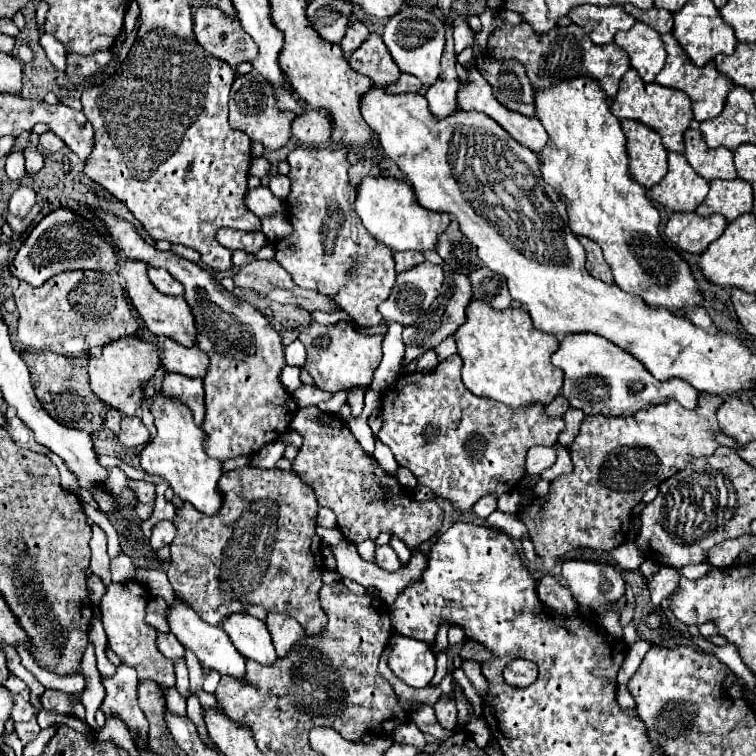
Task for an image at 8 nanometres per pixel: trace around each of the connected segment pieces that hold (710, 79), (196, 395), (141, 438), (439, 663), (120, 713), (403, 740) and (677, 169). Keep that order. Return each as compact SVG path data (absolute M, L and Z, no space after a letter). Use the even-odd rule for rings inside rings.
M666 33L662 35L662 41L664 41L664 47L666 47L666 65L664 69L656 75L656 83L664 85L664 87L672 87L672 89L678 89L678 91L684 91L690 101L692 101L692 113L694 113L694 121L708 121L708 119L714 119L722 113L724 109L724 103L726 103L726 95L728 91L732 89L732 81L728 81L728 77L720 75L716 71L716 65L710 61L706 63L704 67L696 67L692 65L692 61L688 59L688 55L682 51L682 47L678 45L678 41L674 39L672 33Z
M166 373L162 383L162 393L166 397L180 399L184 405L188 405L194 413L194 421L198 427L202 427L204 421L204 385L198 377L184 377L180 373Z
M122 417L122 429L118 433L118 441L124 445L124 447L142 447L146 441L148 441L150 433L148 429L144 427L142 419L140 417Z
M446 651L436 653L436 673L430 683L430 686L438 685L447 673L448 658Z
M118 665L112 677L101 676L101 681L106 689L102 711L108 717L120 717L142 743L148 741L148 721L136 701L136 671L128 665Z
M412 721L400 725L400 729L396 729L396 733L392 733L392 739L394 739L394 743L400 743L400 745L414 745L418 751L422 751L426 747L424 733Z
M668 151L668 173L666 177L650 189L650 197L678 213L694 211L708 195L710 183L702 179L688 161L674 151Z

